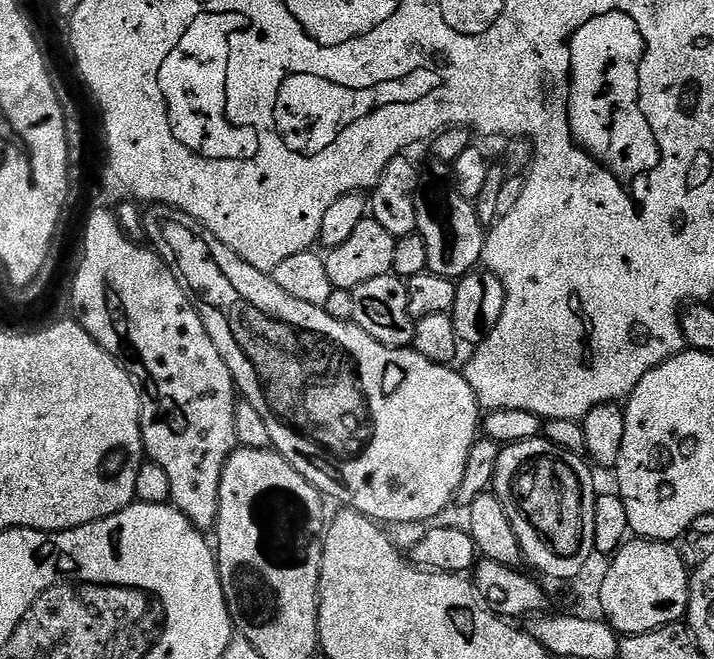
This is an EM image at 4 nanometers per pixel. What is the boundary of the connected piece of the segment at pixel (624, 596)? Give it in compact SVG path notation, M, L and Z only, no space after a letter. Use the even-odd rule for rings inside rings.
M632 538L611 557L602 583L599 611L621 637L668 628L687 617L690 568L684 565L676 547L675 543L663 540Z

